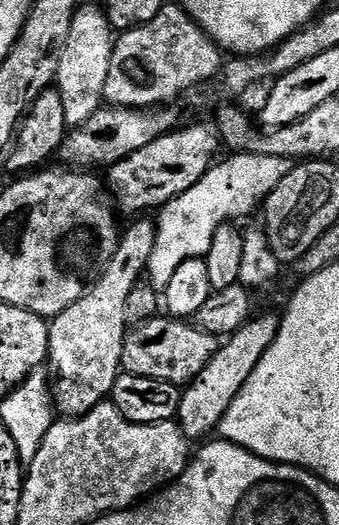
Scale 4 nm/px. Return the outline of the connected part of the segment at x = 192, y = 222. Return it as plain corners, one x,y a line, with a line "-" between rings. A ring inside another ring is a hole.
232,153
229,159
213,162
208,172
186,193
159,208
156,225
156,244
146,268
147,278
152,288
163,293
174,277
174,269
182,261
203,259
210,249
210,241
218,228
229,221
240,221
243,215
257,210
258,204
267,199
282,177
292,172
293,160
282,157
270,157
255,153

